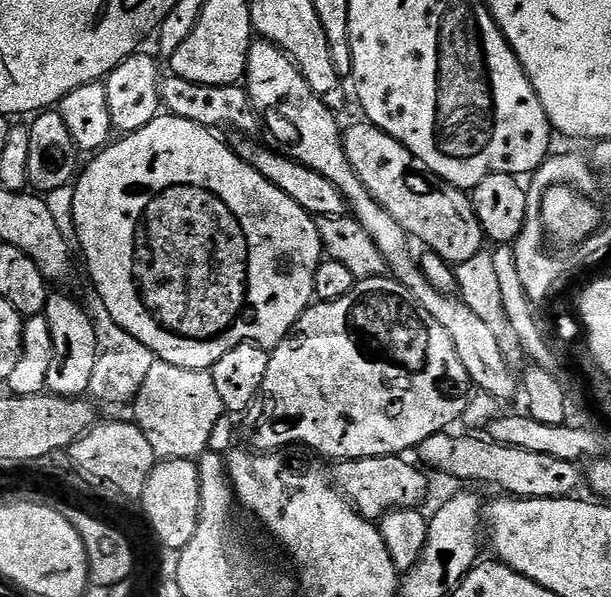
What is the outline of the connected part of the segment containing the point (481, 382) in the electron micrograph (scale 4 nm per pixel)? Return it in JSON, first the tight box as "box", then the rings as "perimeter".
{"box":[245,41,517,403],"perimeter":[[[252,41],[247,57],[245,89],[261,115],[262,125],[263,122],[267,125],[268,132],[277,141],[292,146],[296,160],[313,168],[313,172],[321,172],[325,180],[333,180],[333,184],[337,184],[340,192],[347,197],[350,213],[361,224],[361,228],[369,232],[373,244],[377,244],[395,281],[415,295],[421,308],[425,308],[425,312],[429,312],[429,316],[433,316],[433,320],[437,320],[437,324],[449,332],[449,340],[453,340],[457,357],[461,364],[465,364],[465,372],[469,372],[472,387],[478,388],[496,403],[509,401],[515,394],[515,388],[517,392],[517,376],[515,380],[515,374],[511,371],[512,363],[501,352],[501,344],[497,336],[493,336],[493,328],[489,328],[489,324],[485,324],[485,320],[481,320],[481,316],[477,316],[477,312],[469,308],[462,297],[450,298],[429,284],[419,269],[416,255],[411,255],[409,235],[385,208],[381,208],[381,204],[377,204],[365,184],[361,184],[357,172],[353,172],[353,164],[349,164],[349,156],[343,151],[343,134],[335,119],[338,118],[336,111],[330,110],[321,104],[321,100],[317,100],[317,96],[313,96],[313,88],[305,84],[291,57],[269,41]]]}

